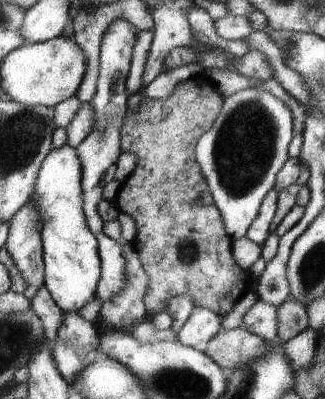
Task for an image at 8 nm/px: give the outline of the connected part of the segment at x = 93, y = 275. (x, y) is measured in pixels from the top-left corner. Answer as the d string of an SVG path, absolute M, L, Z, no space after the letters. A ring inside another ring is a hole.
M68 144L51 148L44 157L38 170L36 181L30 197L36 201L38 217L40 217L40 237L42 243L44 287L56 306L64 313L76 313L84 305L94 299L96 286L100 279L100 259L98 257L97 241L86 225L86 218L82 209L82 189L80 187L80 161L76 148Z

